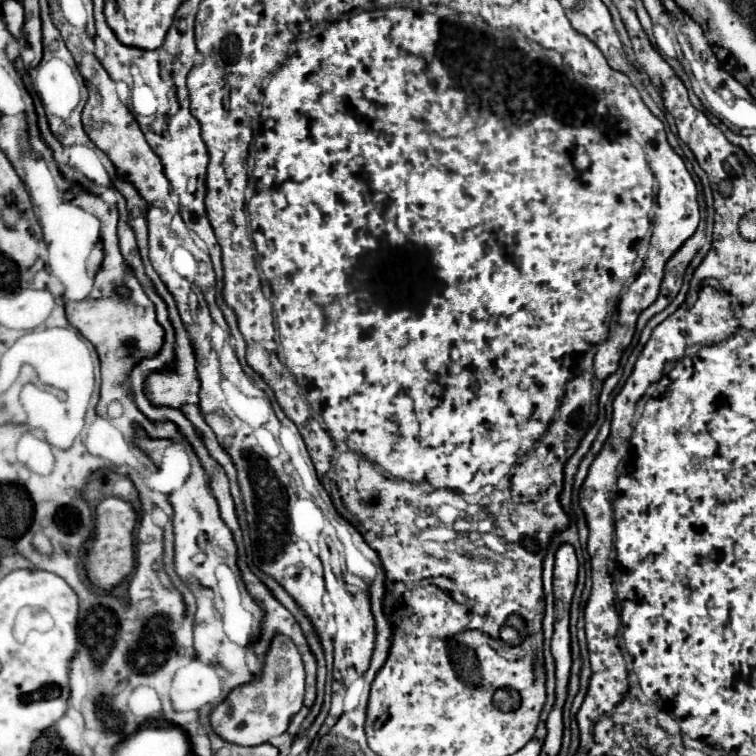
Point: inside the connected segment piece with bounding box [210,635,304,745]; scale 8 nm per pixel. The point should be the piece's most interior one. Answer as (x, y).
(253, 713)

